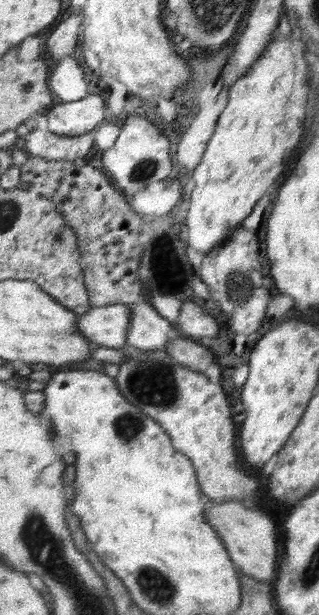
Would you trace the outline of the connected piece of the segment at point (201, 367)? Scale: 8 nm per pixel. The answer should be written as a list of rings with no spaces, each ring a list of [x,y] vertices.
[[[183,336],[168,342],[165,350],[179,365],[201,373],[216,361],[214,360],[214,354],[210,350],[206,350],[204,345],[192,342],[190,338],[184,338]]]

